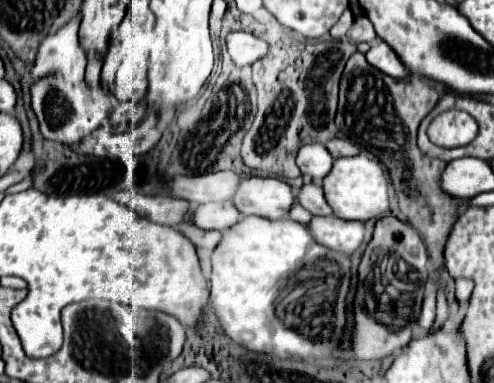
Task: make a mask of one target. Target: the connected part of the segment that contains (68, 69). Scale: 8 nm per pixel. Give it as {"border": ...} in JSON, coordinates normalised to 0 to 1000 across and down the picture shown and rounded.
{"border":[[[144,52],[132,73],[123,73],[115,89],[91,99],[79,120],[75,157],[63,178],[63,204],[87,204],[91,193],[119,193],[144,219],[168,214],[172,193],[172,141],[160,125],[156,110],[156,73],[160,52]]]}

